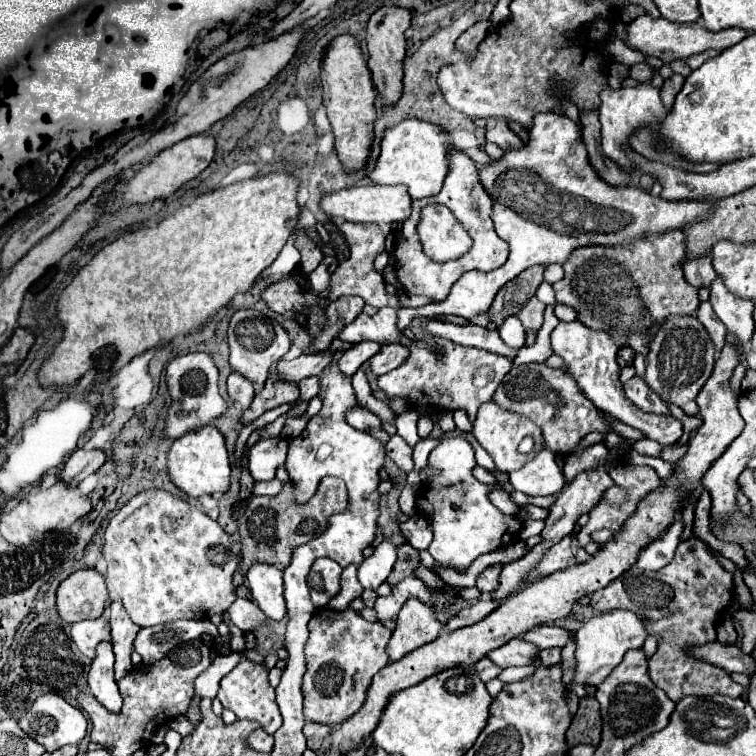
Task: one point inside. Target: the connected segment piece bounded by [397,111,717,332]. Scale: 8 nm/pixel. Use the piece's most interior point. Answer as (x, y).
(549, 179)

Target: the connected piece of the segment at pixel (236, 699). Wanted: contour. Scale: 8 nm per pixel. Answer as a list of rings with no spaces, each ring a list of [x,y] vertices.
[[[241,661],[231,673],[221,679],[217,699],[223,703],[225,709],[231,709],[237,719],[257,721],[269,735],[273,735],[281,727],[281,713],[275,703],[275,689],[269,685],[267,673],[269,671],[263,665],[257,665],[253,661]]]

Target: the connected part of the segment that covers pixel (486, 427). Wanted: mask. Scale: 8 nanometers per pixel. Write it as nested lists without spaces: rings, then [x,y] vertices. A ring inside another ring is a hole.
[[[489,401],[489,403],[483,403],[481,405],[481,411],[477,413],[477,419],[473,423],[473,435],[475,439],[487,449],[487,453],[493,457],[497,469],[501,473],[511,473],[511,471],[517,471],[519,467],[523,467],[527,461],[535,459],[539,451],[543,451],[545,447],[545,437],[541,433],[541,429],[537,425],[533,425],[529,419],[525,419],[523,415],[517,415],[513,411],[505,411],[501,409],[497,403]],[[531,435],[535,439],[535,449],[531,453],[521,453],[519,451],[519,443],[523,437]]]

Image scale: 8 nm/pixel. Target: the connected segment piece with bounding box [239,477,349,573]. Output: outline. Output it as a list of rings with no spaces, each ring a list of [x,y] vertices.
[[[325,477],[321,479],[317,493],[307,501],[307,503],[297,503],[297,485],[293,481],[283,483],[283,489],[275,497],[251,497],[243,517],[241,517],[241,553],[243,553],[243,563],[241,569],[247,573],[251,563],[261,561],[261,563],[273,563],[279,567],[285,567],[293,555],[293,549],[299,545],[309,543],[311,539],[319,537],[321,531],[329,527],[329,517],[335,513],[343,513],[349,507],[349,495],[347,487],[341,479],[337,477]]]

